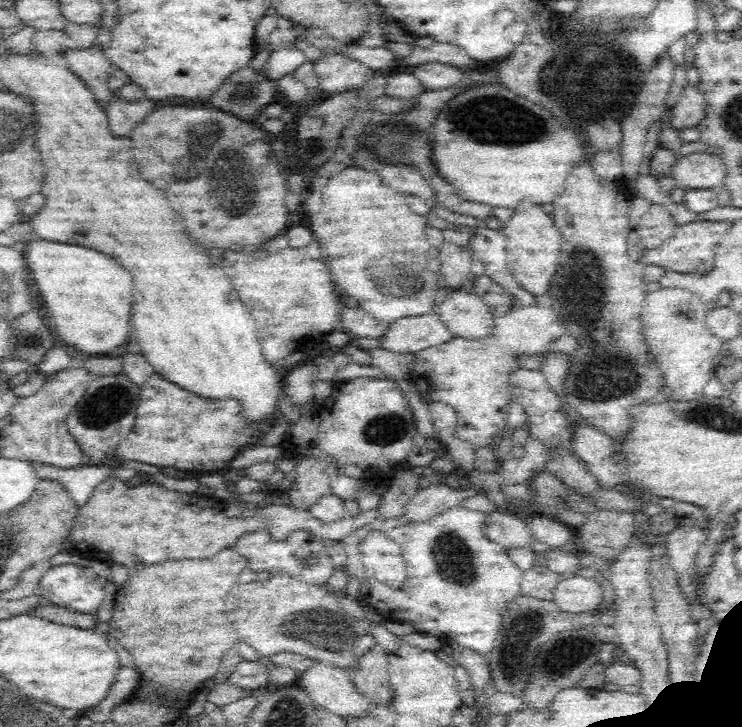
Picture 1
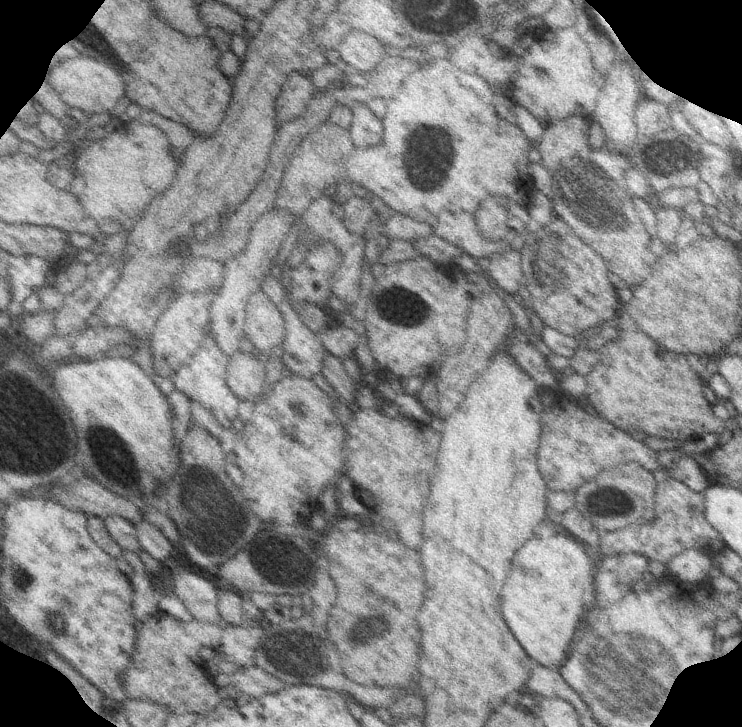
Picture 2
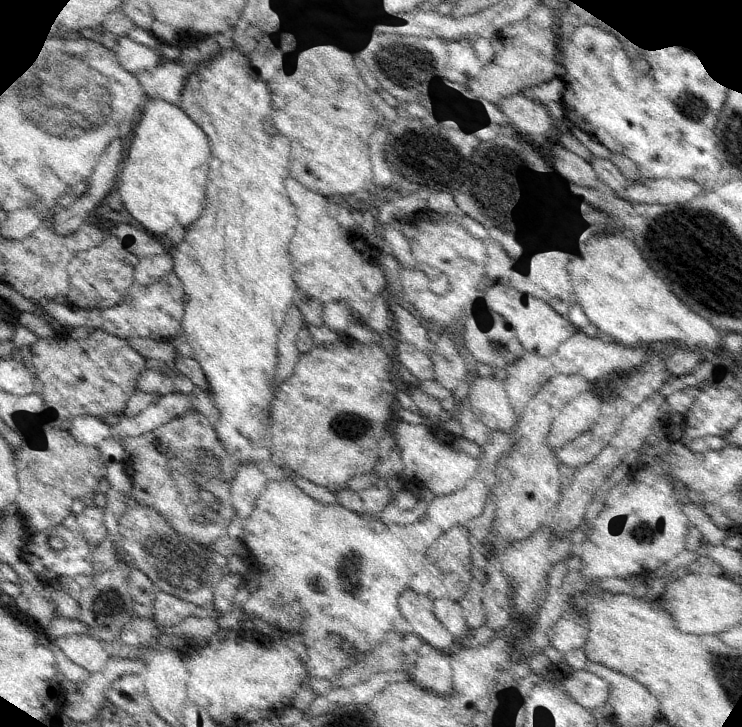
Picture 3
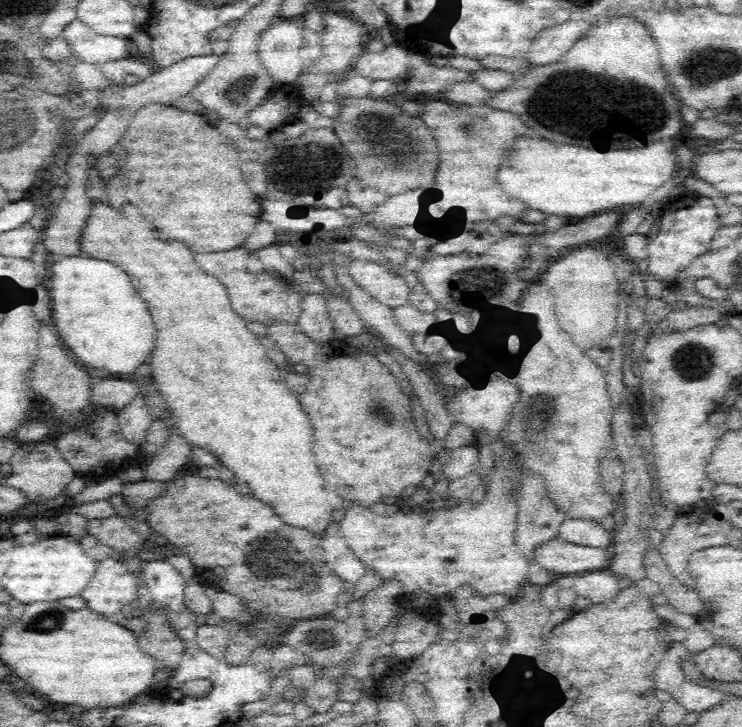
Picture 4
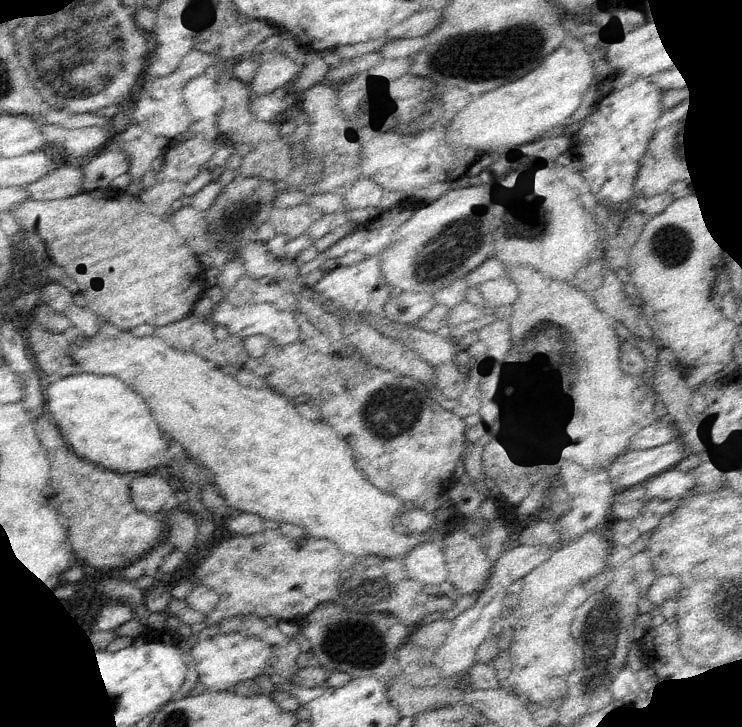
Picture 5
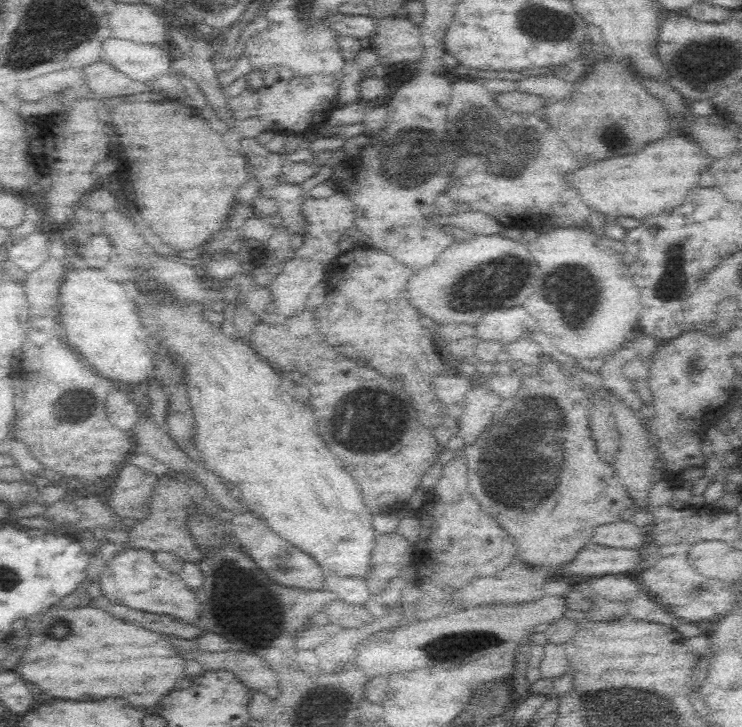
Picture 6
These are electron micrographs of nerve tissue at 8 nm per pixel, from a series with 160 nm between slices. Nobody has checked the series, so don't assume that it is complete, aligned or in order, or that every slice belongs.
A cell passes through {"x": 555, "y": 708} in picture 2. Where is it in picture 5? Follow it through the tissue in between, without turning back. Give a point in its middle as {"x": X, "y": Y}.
{"x": 3, "y": 387}

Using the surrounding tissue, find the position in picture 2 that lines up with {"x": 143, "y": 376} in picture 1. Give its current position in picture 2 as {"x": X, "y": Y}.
{"x": 552, "y": 503}

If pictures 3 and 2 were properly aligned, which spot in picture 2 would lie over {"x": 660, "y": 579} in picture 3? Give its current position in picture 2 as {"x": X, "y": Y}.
{"x": 116, "y": 108}

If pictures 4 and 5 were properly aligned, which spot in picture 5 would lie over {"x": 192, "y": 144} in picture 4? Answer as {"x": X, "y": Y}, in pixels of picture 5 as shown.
{"x": 123, "y": 226}

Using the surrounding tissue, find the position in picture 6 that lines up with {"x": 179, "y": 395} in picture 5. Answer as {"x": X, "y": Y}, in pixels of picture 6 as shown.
{"x": 181, "y": 322}

